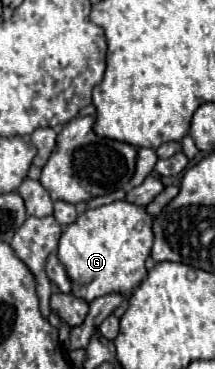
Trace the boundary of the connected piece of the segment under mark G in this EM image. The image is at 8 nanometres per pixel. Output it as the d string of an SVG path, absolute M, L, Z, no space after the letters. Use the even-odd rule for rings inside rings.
M113 201L95 209L83 211L59 239L59 261L65 265L73 295L91 303L97 297L121 291L129 293L147 277L145 261L151 255L155 233L151 231L153 217L145 207L127 201Z

